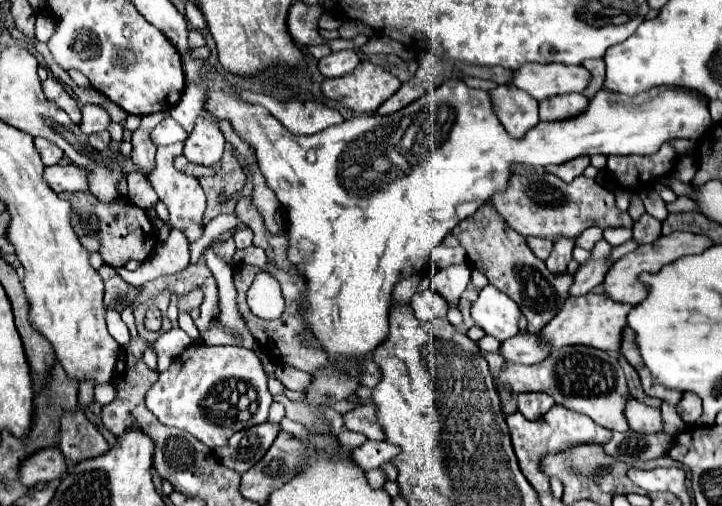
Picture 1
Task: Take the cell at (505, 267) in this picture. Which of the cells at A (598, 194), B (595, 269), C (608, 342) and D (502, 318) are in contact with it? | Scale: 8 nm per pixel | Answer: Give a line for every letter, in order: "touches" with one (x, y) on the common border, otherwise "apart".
A: touches (506, 221)
B: touches (571, 284)
C: touches (559, 308)
D: touches (508, 296)

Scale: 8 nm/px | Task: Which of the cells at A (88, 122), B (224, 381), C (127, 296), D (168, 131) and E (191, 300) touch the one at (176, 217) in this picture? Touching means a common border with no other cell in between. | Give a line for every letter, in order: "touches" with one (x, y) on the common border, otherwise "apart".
A: apart
B: apart
C: apart
D: touches (170, 143)
E: apart

